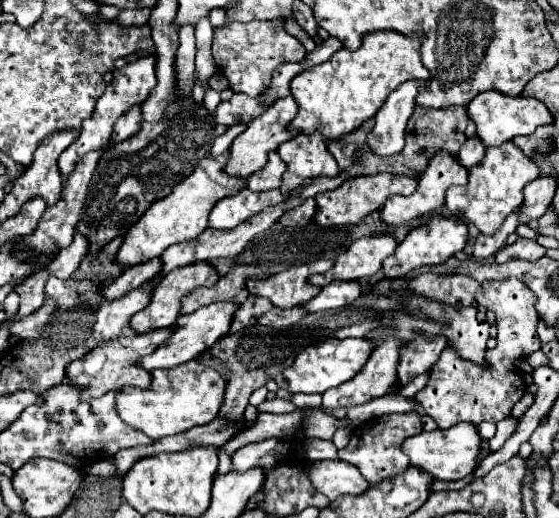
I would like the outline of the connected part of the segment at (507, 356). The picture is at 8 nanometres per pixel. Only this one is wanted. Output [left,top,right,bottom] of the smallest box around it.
[415,280,539,430]

